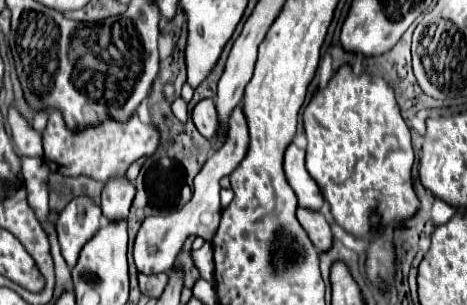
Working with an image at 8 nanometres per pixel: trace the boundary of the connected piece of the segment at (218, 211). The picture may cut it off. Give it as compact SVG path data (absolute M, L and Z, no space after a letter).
M238 105L232 115L230 115L230 127L228 127L228 135L224 145L214 151L214 155L208 157L208 161L204 163L202 171L196 175L194 179L194 195L192 199L174 213L168 215L156 215L156 217L148 217L144 219L144 223L138 229L136 241L134 241L134 263L138 267L140 273L168 273L174 267L174 261L186 241L188 235L200 235L204 241L212 241L218 223L220 223L220 215L222 215L222 207L220 207L220 179L230 175L240 161L246 157L248 151L248 125L246 125L246 117L242 107Z

